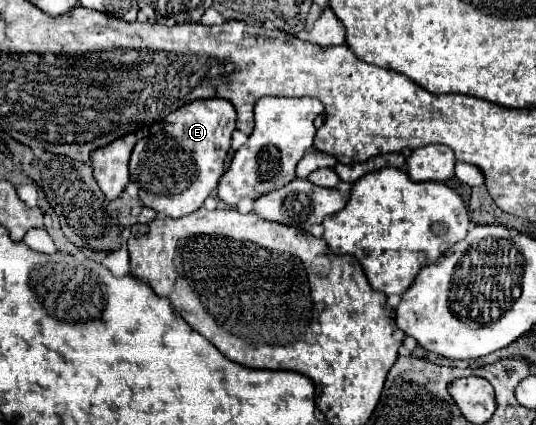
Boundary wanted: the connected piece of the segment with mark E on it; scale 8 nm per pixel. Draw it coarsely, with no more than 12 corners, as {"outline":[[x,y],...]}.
{"outline":[[194,100],[136,142],[130,180],[168,218],[224,174],[236,110]]}

